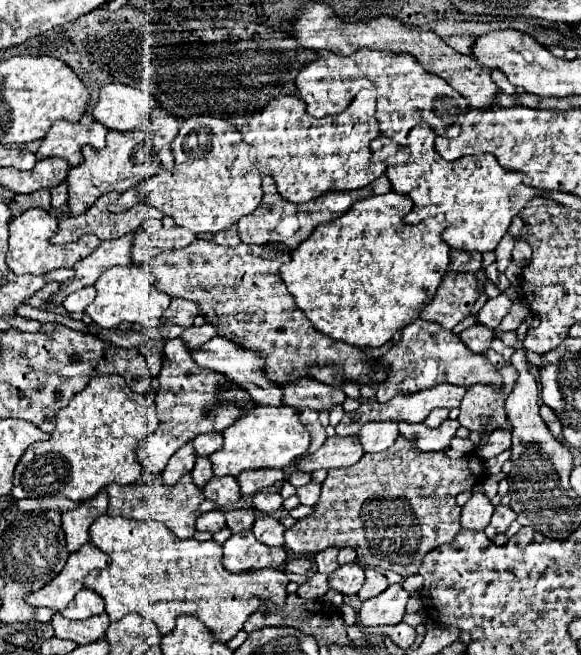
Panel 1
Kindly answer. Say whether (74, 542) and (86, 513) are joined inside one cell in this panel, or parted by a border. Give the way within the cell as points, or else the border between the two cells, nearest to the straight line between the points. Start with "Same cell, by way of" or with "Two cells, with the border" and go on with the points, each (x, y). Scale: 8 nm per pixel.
Same cell, by way of (77, 526)

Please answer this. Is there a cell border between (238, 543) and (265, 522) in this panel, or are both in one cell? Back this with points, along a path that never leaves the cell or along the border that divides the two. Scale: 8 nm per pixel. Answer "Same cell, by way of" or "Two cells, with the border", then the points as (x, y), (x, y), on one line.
Two cells, with the border (251, 529), (251, 532), (253, 532), (255, 538), (257, 538), (259, 542), (263, 542), (263, 544), (267, 544), (267, 546), (284, 546)

